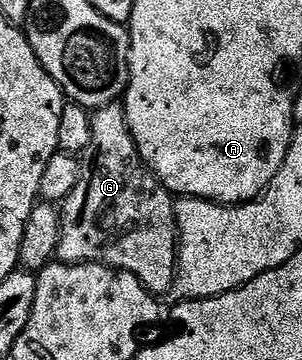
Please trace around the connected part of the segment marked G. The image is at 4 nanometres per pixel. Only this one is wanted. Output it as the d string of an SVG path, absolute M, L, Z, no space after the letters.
M122 103L106 104L104 108L94 109L91 125L93 136L81 156L79 181L59 208L59 244L55 247L55 256L64 264L119 266L122 260L131 260L129 270L152 294L170 293L177 259L175 200L172 193L160 184L141 158L127 125Z

